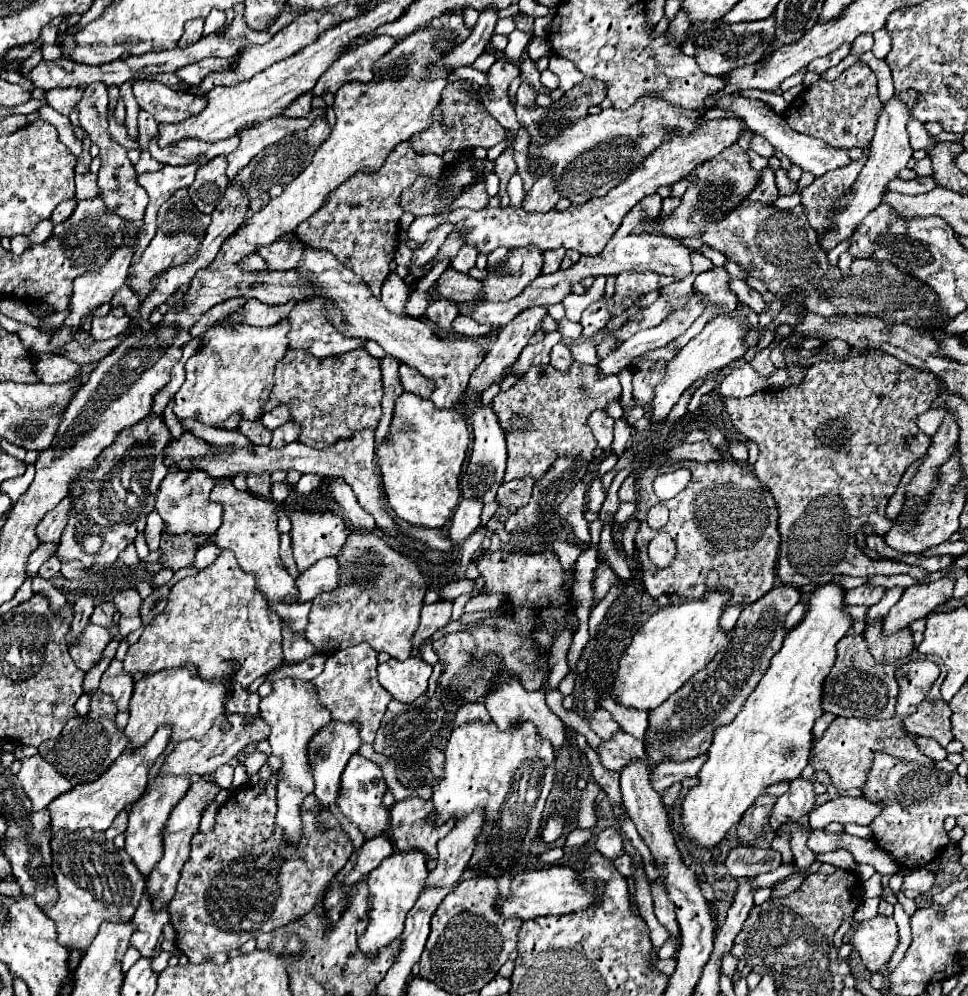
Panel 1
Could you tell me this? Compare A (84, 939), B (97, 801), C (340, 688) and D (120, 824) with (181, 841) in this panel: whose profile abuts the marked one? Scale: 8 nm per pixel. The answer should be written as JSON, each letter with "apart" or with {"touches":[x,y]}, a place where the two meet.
{"A":{"touches":[144,884]},"B":"apart","C":"apart","D":"apart"}

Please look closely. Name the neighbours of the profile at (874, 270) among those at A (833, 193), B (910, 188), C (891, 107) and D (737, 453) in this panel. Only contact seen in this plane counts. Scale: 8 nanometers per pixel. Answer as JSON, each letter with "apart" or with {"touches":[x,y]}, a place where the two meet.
{"A":{"touches":[807,219]},"B":"apart","C":{"touches":[820,245]},"D":"apart"}

